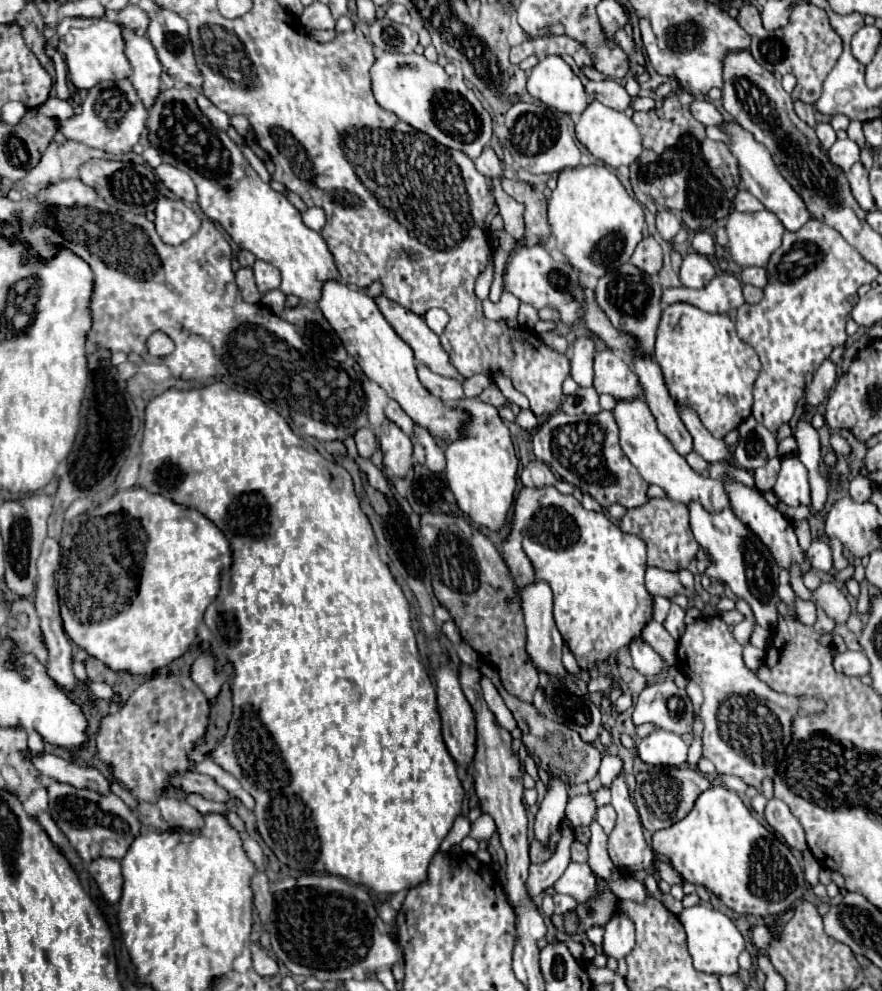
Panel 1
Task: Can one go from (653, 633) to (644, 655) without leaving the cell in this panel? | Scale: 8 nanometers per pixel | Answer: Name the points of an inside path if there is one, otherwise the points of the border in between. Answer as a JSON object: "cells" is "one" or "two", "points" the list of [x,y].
{"cells":"two","points":[[639,637],[644,642],[648,642],[663,660],[662,671],[659,671],[659,674],[656,674],[651,680]]}

